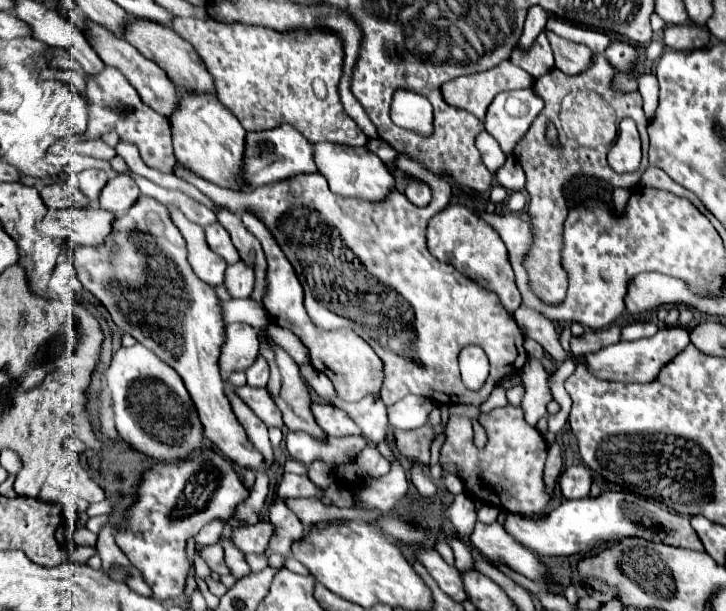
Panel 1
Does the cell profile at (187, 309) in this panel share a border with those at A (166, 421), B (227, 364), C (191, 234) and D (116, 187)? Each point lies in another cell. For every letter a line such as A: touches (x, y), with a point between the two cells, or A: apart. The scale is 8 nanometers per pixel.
A: touches (181, 380)
B: touches (220, 352)
C: touches (186, 249)
D: touches (129, 208)

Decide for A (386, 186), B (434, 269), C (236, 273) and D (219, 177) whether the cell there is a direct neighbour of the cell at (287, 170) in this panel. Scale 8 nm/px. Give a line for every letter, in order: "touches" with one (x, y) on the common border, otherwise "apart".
A: touches (314, 157)
B: touches (280, 180)
C: apart
D: touches (242, 162)

